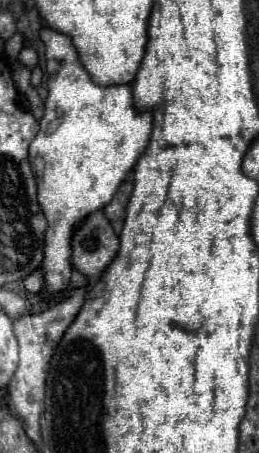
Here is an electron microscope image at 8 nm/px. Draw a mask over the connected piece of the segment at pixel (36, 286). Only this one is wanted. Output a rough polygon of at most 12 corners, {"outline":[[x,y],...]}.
{"outline":[[42,269],[30,273],[22,281],[30,293],[44,291]]}

